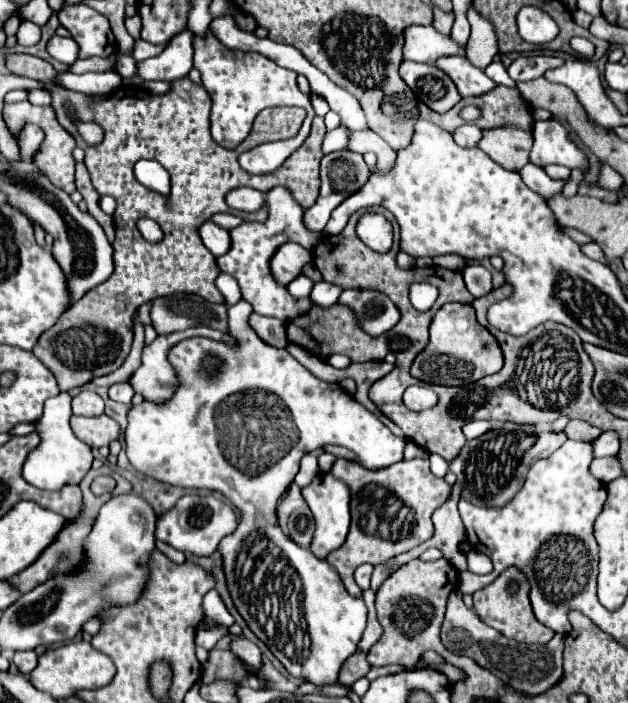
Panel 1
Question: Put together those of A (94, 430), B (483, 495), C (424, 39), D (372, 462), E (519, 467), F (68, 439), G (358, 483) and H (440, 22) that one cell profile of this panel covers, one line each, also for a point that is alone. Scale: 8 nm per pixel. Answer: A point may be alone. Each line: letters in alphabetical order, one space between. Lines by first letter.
A
B E
C
D
F
G
H

